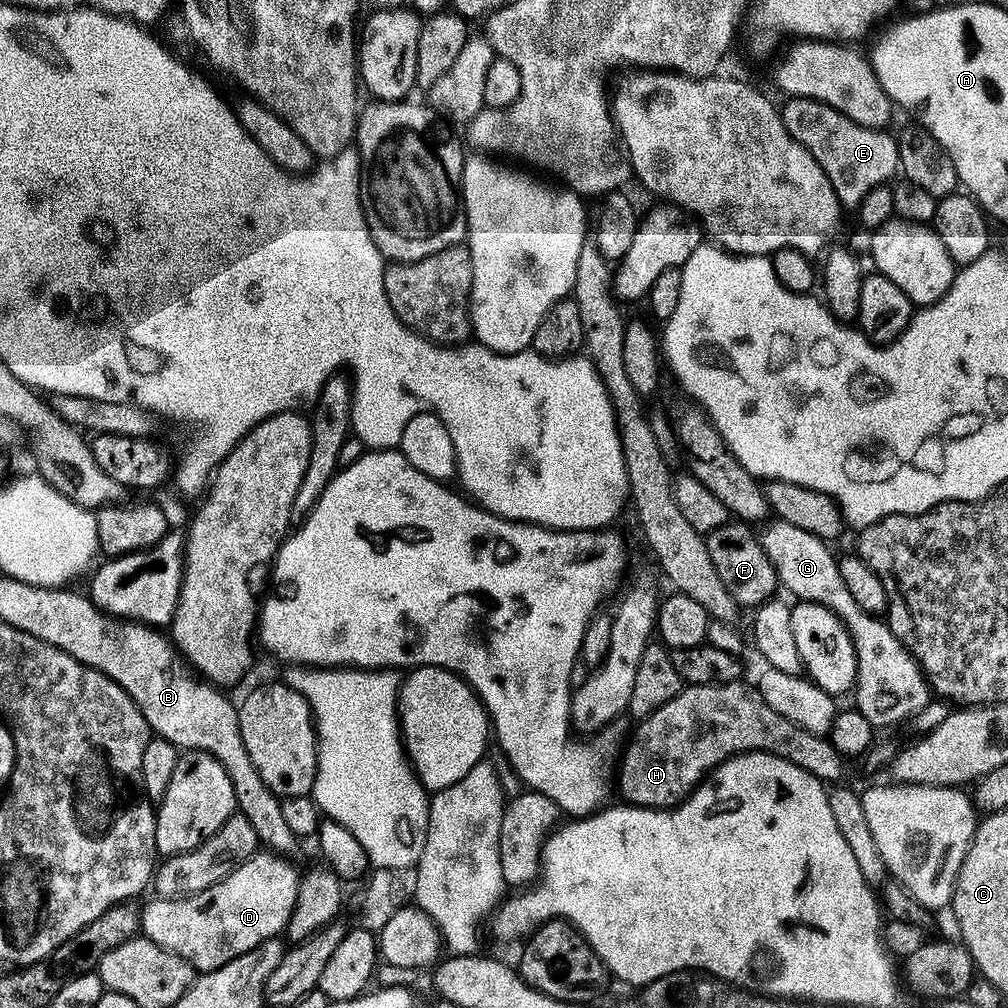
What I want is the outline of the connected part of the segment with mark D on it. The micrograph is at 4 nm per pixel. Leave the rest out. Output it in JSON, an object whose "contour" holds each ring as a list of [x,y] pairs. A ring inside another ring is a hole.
{"contour":[[[268,850],[257,851],[255,856],[252,856],[245,864],[239,864],[235,870],[225,880],[219,880],[217,884],[206,889],[204,892],[198,892],[194,896],[186,896],[183,898],[152,898],[148,905],[143,905],[140,913],[140,932],[147,939],[153,940],[155,944],[160,944],[170,952],[176,952],[183,960],[187,960],[197,973],[213,972],[218,966],[222,966],[226,962],[230,962],[234,958],[238,958],[242,954],[246,954],[250,950],[264,946],[271,936],[276,936],[280,931],[289,927],[289,921],[292,919],[292,911],[295,909],[296,895],[299,892],[299,884],[301,877],[298,872],[295,872],[290,865],[287,864],[285,857],[280,854],[273,854]]]}

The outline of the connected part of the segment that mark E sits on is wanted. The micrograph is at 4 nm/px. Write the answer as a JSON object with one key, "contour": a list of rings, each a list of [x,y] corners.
{"contour":[[[798,96],[782,108],[786,130],[824,167],[833,185],[838,186],[841,201],[859,205],[860,199],[877,185],[891,181],[900,166],[900,146],[891,131],[867,128],[834,110],[829,104]]]}

